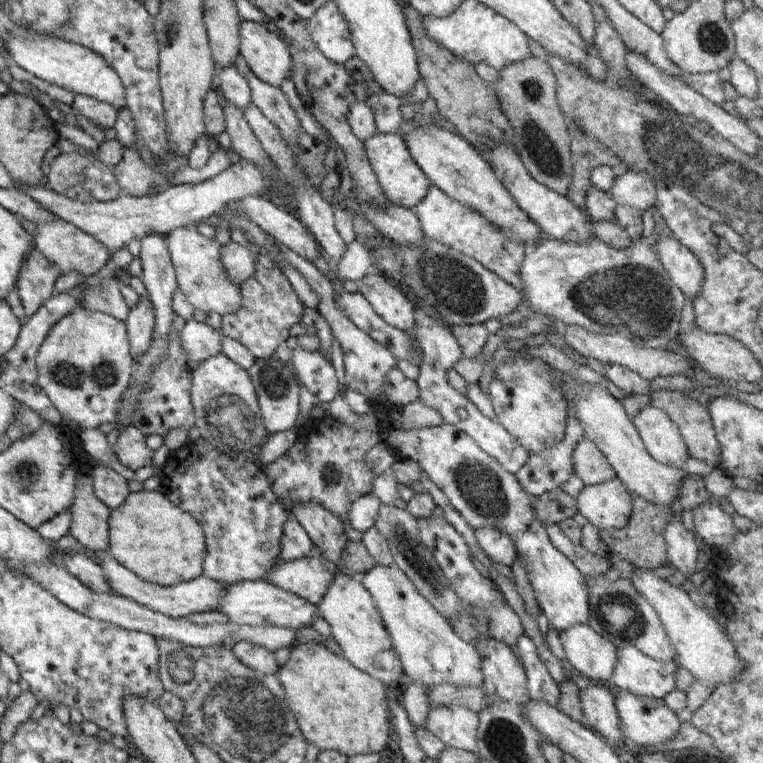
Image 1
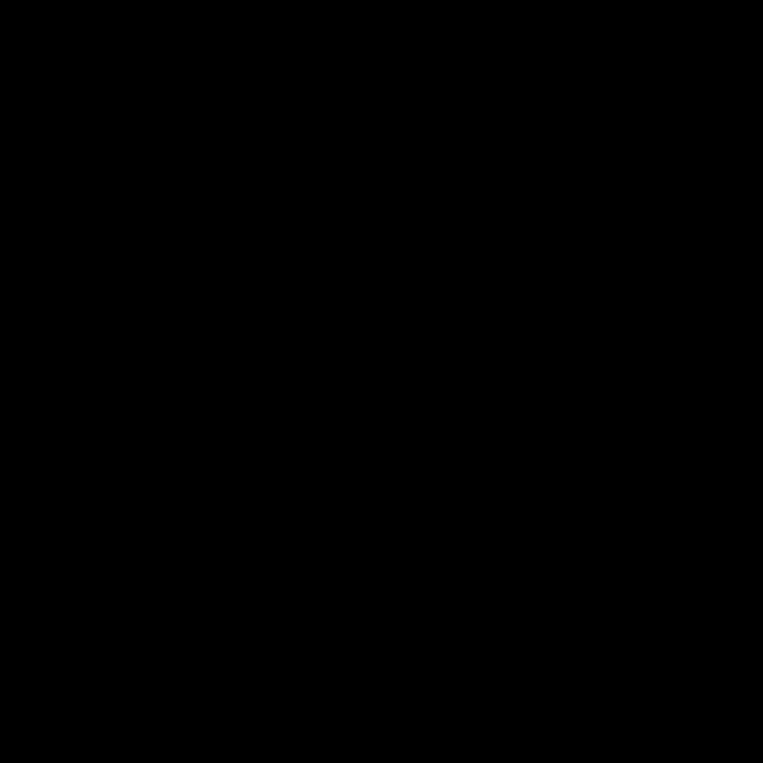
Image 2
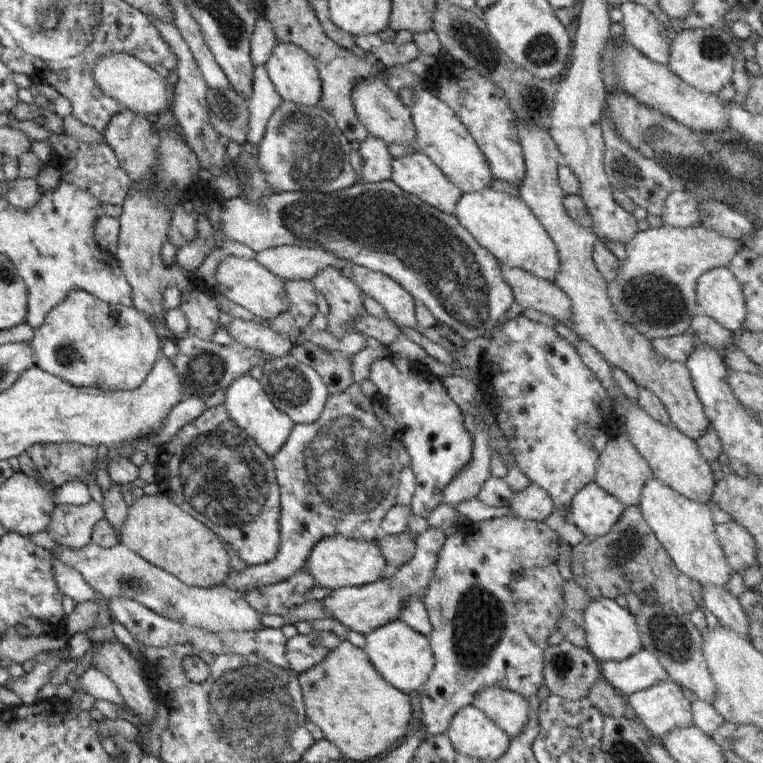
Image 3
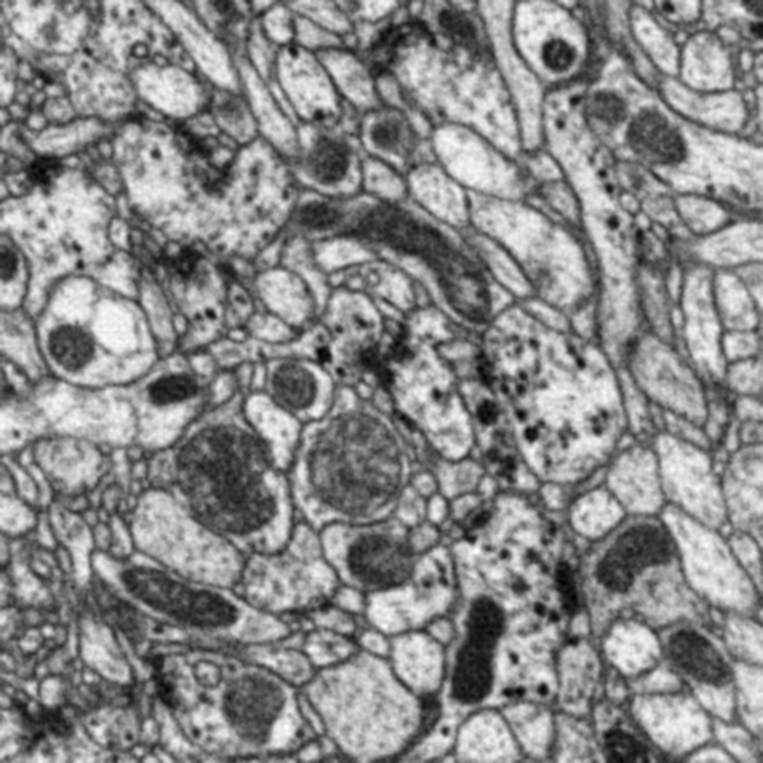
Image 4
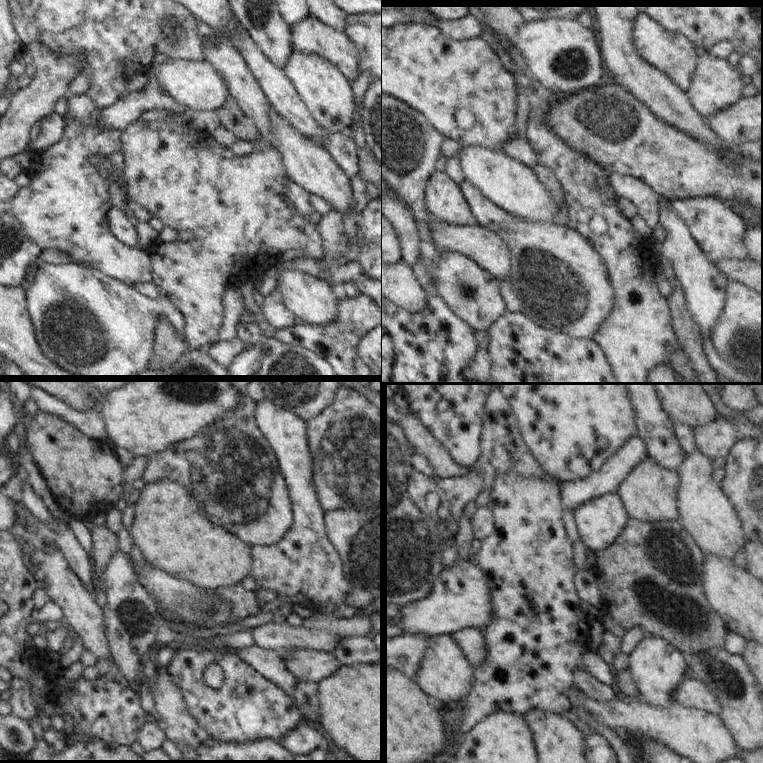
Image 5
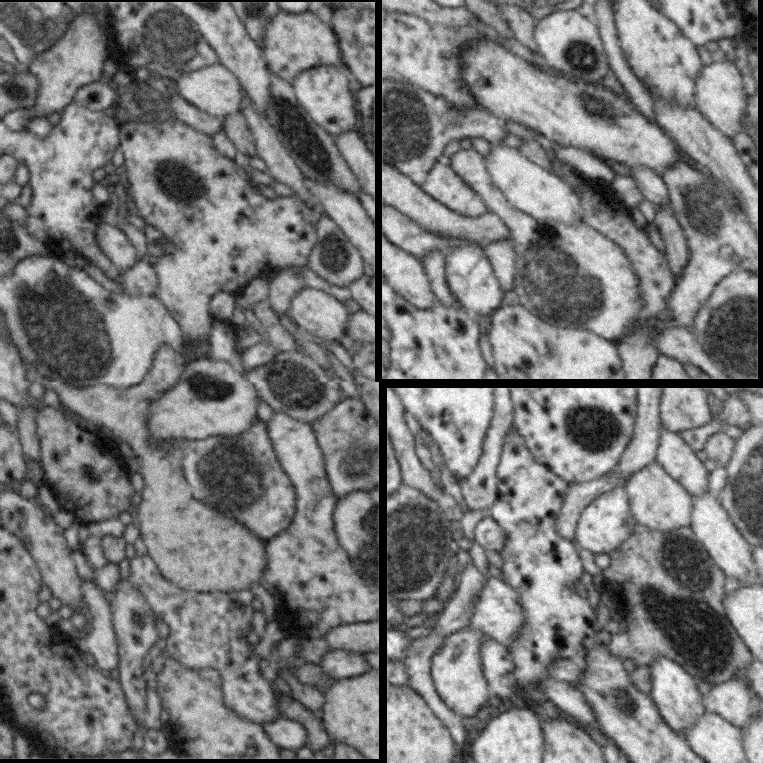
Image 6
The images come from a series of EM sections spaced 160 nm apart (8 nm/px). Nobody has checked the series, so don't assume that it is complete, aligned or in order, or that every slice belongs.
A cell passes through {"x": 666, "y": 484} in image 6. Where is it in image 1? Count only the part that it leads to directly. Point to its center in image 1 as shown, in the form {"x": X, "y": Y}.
{"x": 591, "y": 466}

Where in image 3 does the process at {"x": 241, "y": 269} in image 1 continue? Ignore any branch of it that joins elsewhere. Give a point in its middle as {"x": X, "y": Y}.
{"x": 288, "y": 263}

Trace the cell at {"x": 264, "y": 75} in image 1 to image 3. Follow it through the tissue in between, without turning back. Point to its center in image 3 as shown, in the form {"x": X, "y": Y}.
{"x": 293, "y": 71}

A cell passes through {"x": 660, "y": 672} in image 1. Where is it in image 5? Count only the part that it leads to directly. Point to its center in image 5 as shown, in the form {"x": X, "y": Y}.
{"x": 699, "y": 735}

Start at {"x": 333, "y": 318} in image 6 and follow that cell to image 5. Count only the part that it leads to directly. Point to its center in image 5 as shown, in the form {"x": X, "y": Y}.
{"x": 314, "y": 302}

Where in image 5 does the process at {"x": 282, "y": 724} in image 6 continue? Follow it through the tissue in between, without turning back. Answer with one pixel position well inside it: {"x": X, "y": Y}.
{"x": 304, "y": 739}

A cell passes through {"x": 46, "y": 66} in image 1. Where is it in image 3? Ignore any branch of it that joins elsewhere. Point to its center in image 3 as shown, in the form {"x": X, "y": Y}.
{"x": 135, "y": 83}

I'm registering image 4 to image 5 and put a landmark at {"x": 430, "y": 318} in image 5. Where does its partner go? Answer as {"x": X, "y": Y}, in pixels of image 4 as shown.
{"x": 432, "y": 312}

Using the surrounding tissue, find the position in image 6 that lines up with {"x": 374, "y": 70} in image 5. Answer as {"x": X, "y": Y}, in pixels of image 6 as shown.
{"x": 368, "y": 79}

